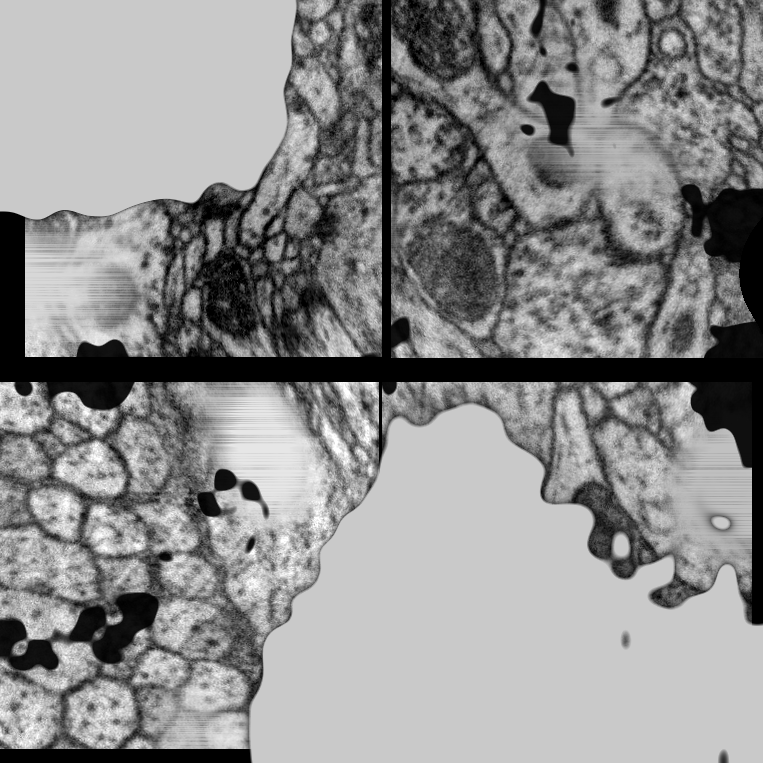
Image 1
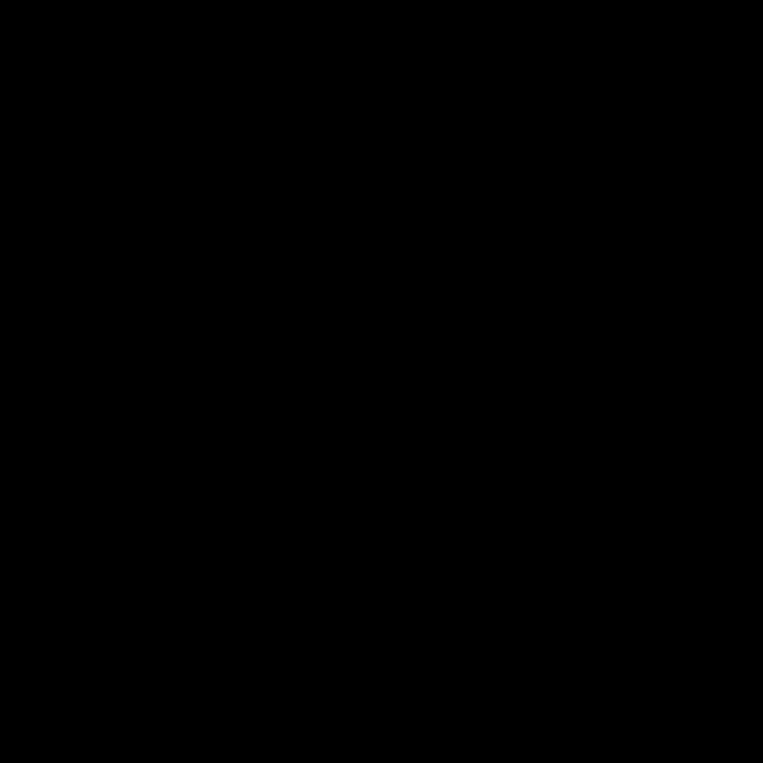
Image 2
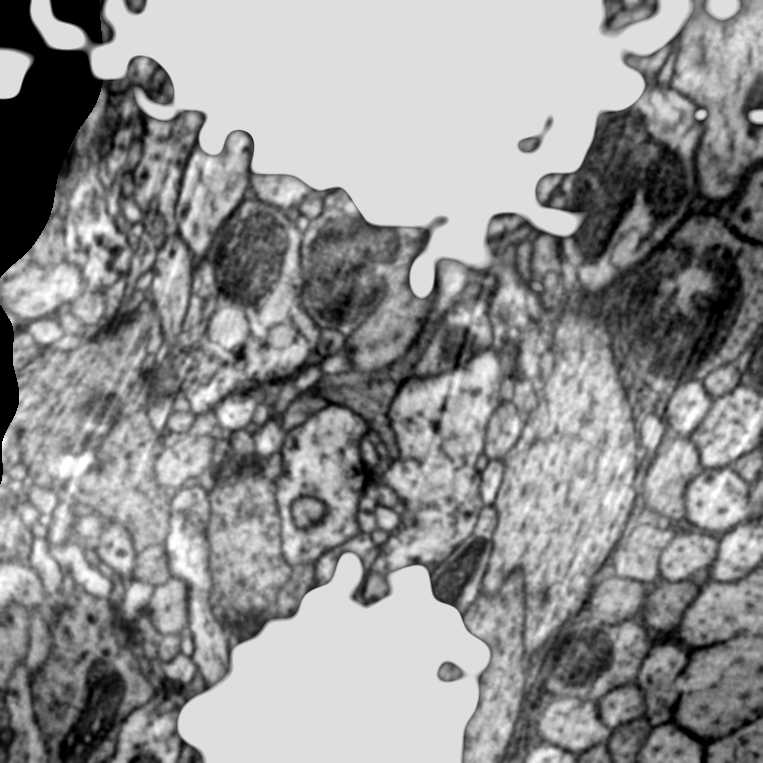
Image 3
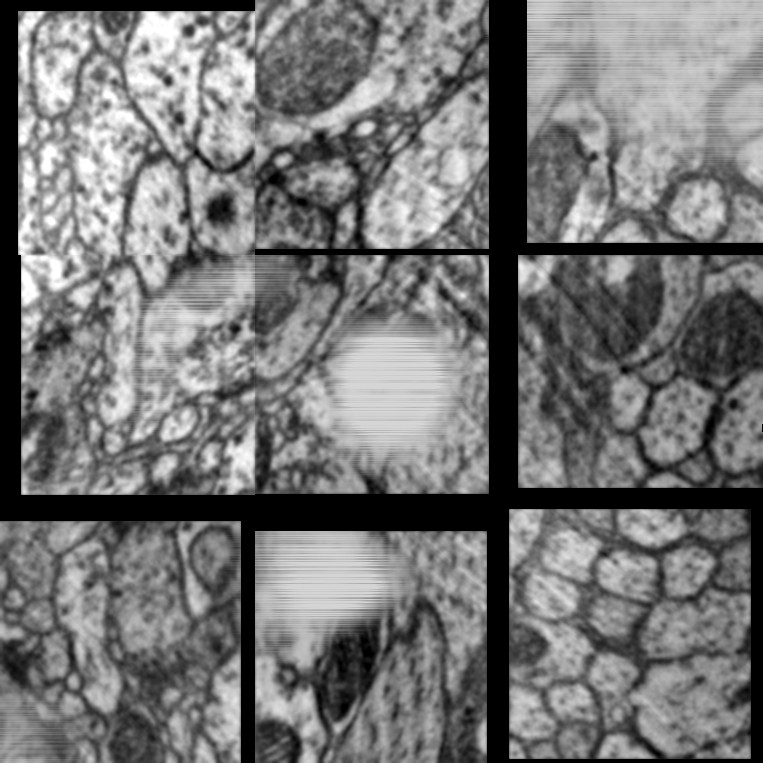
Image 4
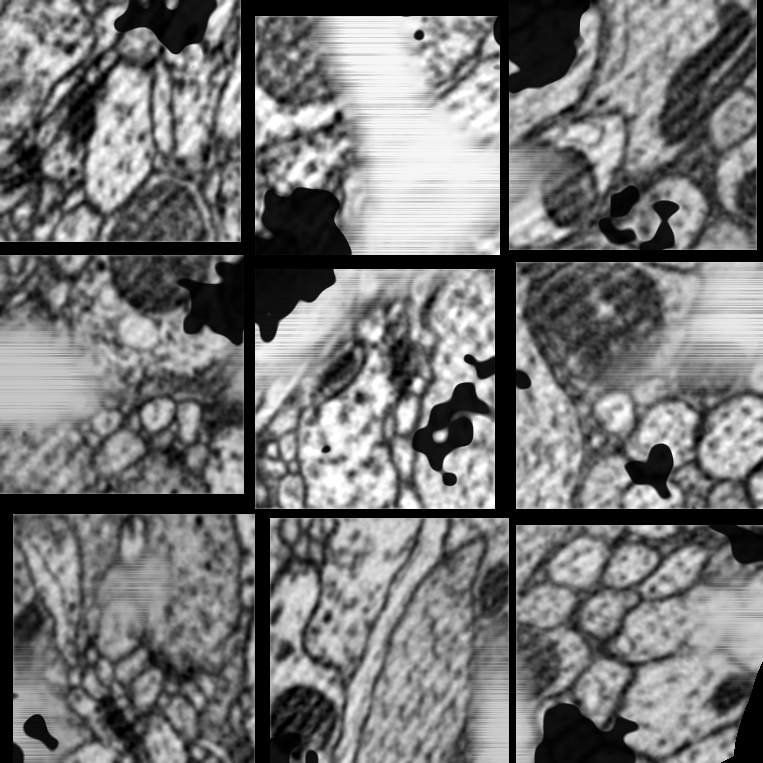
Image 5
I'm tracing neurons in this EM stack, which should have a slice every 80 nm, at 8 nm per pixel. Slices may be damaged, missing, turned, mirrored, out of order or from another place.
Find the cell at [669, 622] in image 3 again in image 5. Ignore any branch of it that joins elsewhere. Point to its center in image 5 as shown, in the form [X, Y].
[602, 609]

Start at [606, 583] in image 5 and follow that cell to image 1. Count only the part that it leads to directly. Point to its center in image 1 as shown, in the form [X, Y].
[113, 533]

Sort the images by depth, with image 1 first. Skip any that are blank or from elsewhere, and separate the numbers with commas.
1, 4, 3, 5

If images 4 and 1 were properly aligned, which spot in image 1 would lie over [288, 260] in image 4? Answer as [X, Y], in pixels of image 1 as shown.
[428, 235]

